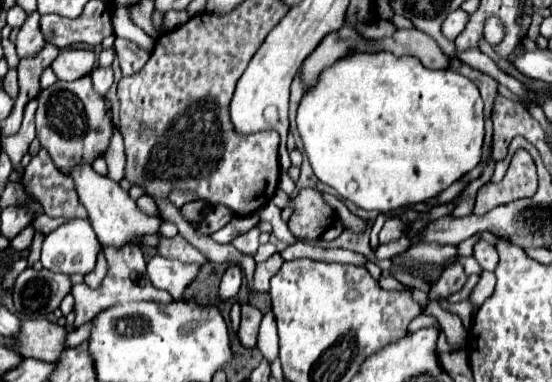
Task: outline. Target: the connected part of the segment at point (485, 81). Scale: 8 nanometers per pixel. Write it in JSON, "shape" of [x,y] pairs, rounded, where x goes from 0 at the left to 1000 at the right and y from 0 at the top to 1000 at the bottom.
{"shape":[[[830,152],[815,157],[815,178],[822,188],[833,188],[837,199],[851,204],[870,230],[870,246],[873,246],[873,262],[877,262],[877,304],[880,312],[888,309],[891,304],[891,283],[895,283],[895,257],[902,251],[902,209],[895,209],[880,188],[870,188],[870,183],[833,162]]]}

